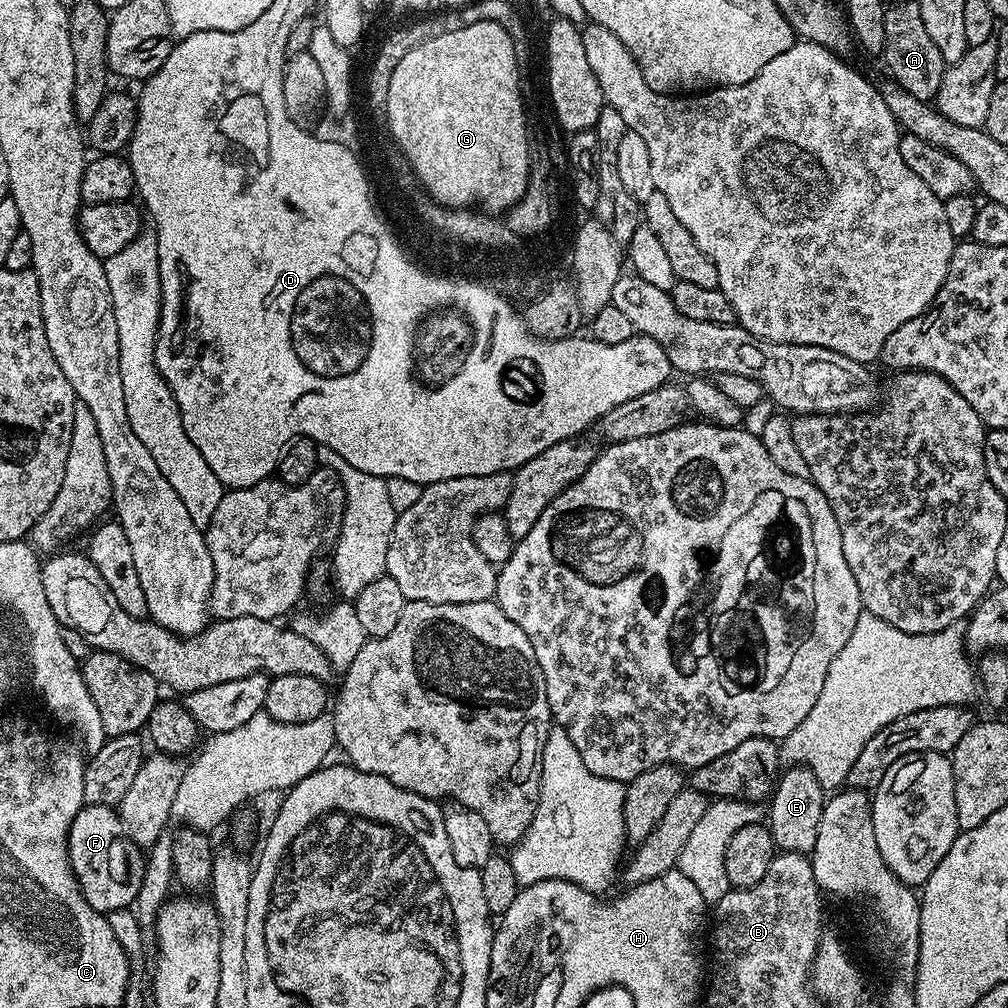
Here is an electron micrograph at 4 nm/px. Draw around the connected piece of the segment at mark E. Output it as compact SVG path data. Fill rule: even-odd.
M788 766L779 773L776 787L772 790L772 795L767 801L766 823L770 834L774 838L777 849L780 852L803 852L811 854L814 850L814 842L818 842L818 825L822 822L822 810L826 799L826 790L818 782L812 768L803 766Z

